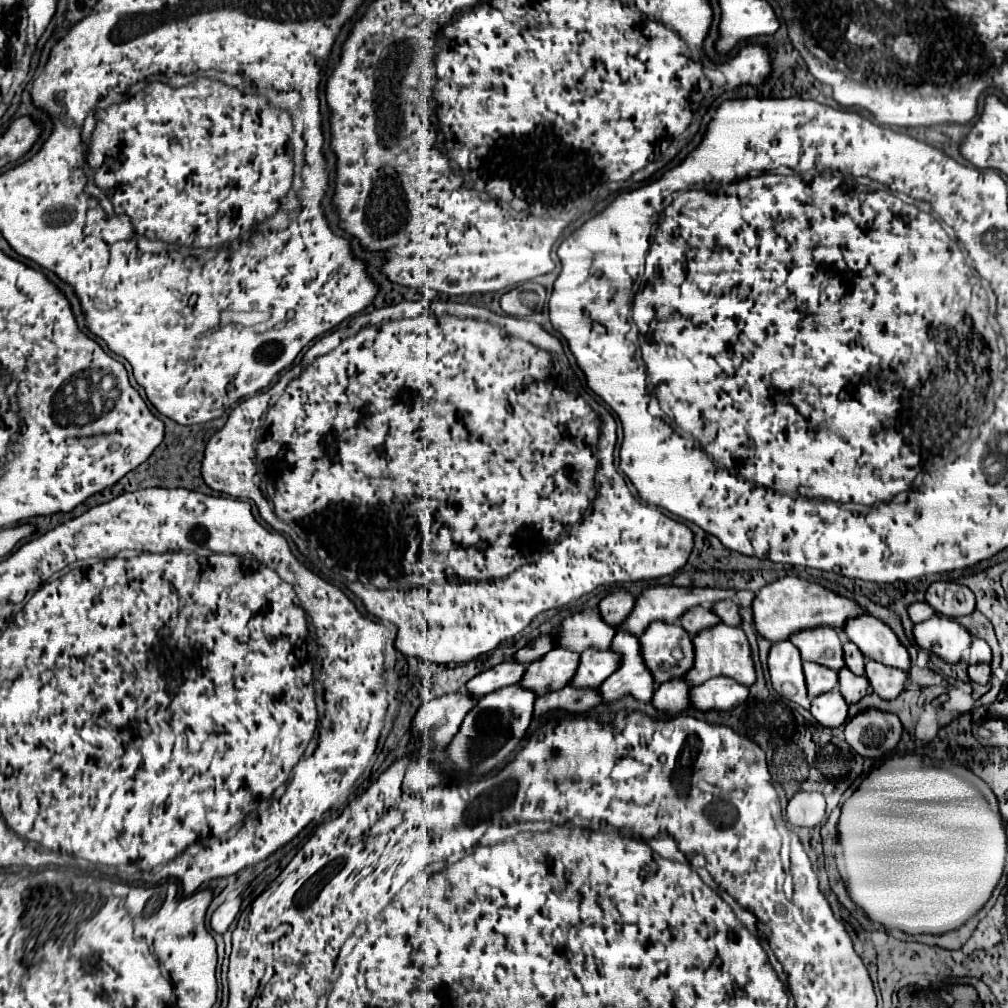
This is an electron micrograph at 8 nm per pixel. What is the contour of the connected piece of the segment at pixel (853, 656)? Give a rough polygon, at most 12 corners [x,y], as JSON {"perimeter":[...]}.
{"perimeter":[[844,641],[844,661],[852,673],[864,675],[864,655]]}

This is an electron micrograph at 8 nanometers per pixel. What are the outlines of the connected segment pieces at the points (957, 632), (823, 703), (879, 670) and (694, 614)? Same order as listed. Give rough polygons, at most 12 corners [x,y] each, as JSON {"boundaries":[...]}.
{"boundaries":[[[942,615],[914,625],[920,647],[958,663],[972,643]],[[834,689],[814,697],[810,711],[824,727],[840,727],[848,703]],[[876,661],[866,663],[872,689],[886,701],[904,691],[908,675]],[[692,607],[682,615],[682,627],[692,637],[720,623],[710,607]]]}

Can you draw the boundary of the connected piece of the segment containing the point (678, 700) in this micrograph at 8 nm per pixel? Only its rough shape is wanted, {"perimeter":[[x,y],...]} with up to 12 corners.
{"perimeter":[[670,679],[654,693],[654,707],[682,713],[690,707],[692,685]]}

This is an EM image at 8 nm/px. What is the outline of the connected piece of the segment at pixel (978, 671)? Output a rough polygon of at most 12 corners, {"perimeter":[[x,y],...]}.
{"perimeter":[[970,665],[970,679],[986,685],[992,673],[990,665]]}

